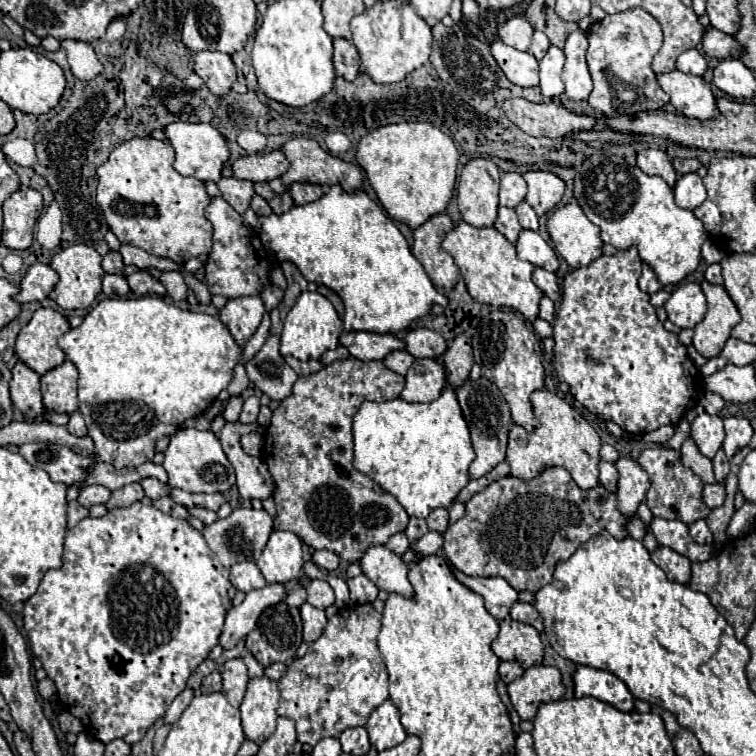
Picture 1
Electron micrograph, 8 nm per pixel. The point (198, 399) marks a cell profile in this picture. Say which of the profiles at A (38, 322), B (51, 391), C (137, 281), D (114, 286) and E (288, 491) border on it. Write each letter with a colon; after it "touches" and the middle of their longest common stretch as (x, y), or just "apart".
A: touches (58, 343)
B: touches (77, 381)
C: touches (152, 295)
D: touches (114, 297)
E: apart

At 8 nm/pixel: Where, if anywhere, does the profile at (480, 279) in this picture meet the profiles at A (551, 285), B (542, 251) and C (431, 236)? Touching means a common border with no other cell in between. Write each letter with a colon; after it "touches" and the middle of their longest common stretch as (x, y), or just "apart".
A: touches (536, 284)
B: touches (522, 259)
C: touches (448, 253)

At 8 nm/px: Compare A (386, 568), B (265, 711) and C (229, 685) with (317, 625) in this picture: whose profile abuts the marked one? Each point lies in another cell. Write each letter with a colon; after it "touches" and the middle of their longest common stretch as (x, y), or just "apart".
A: apart
B: apart
C: apart

